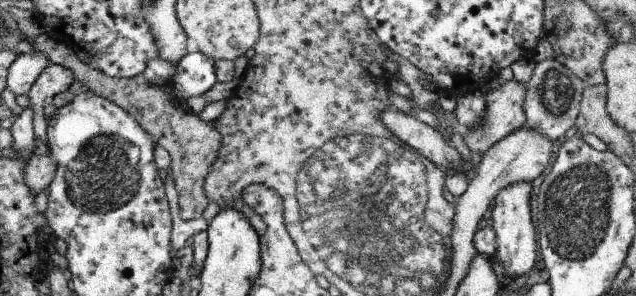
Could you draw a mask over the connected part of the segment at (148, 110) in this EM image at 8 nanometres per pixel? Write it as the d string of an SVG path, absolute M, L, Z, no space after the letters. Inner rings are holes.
M20 32L20 36L22 36L22 40L30 42L36 50L46 54L50 63L72 70L74 78L78 82L82 82L88 90L114 102L122 110L126 110L148 134L151 134L158 145L168 151L172 158L170 168L173 170L173 182L178 193L180 217L184 220L201 218L209 203L204 194L204 180L208 176L210 166L218 157L221 147L221 136L214 128L214 121L204 122L192 110L184 112L173 101L175 95L169 96L168 92L160 91L160 86L154 87L147 79L145 80L146 73L140 73L130 78L108 77L104 73L100 74L98 70L89 68L77 57L75 50L68 44L57 42L56 39L45 33L40 33L30 39L26 38L22 32Z

